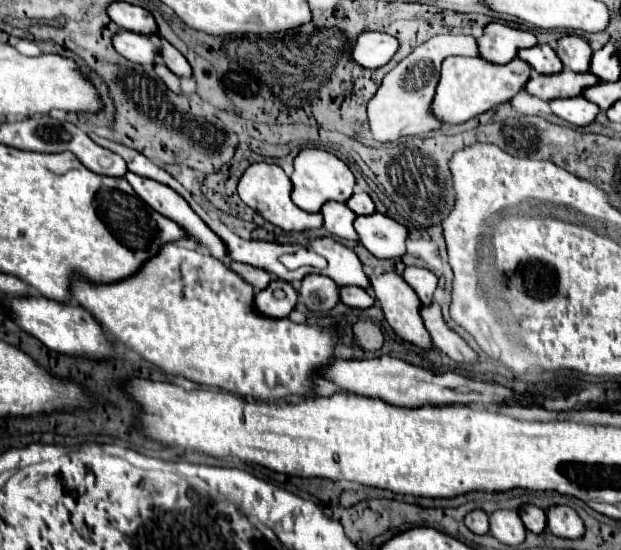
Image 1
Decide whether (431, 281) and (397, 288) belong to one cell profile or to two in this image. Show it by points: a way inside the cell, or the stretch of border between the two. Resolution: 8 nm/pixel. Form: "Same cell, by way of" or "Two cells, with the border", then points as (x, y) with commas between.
Two cells, with the border (402, 275), (404, 277), (404, 280), (414, 289), (414, 292), (416, 292), (418, 298), (420, 299), (420, 302), (423, 305)

